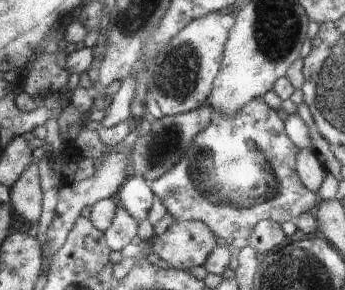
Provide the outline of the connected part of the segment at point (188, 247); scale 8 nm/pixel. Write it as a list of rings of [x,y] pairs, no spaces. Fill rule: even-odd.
[[[174,221],[162,235],[154,235],[150,241],[152,257],[166,261],[176,271],[204,265],[214,251],[212,231],[202,221]]]

